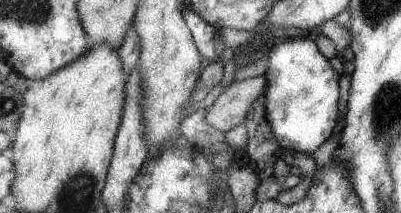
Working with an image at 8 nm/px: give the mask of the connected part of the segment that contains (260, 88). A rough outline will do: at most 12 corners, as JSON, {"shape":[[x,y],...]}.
{"shape":[[262,75],[230,84],[206,110],[224,133],[265,99]]}

